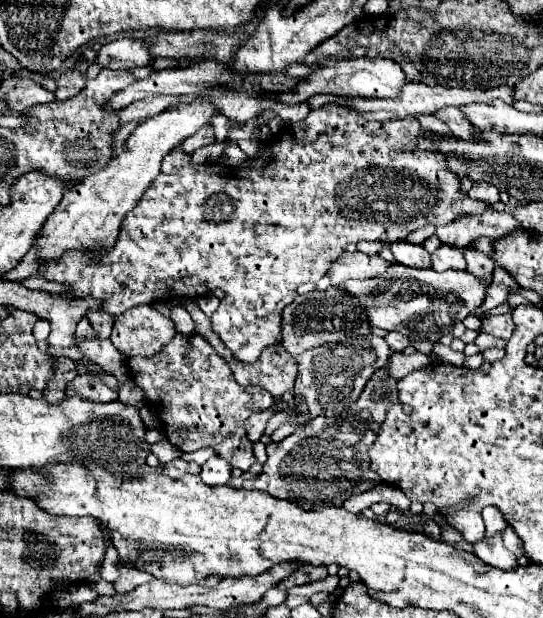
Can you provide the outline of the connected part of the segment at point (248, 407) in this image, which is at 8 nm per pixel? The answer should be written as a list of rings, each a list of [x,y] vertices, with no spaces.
[[[177,334],[159,354],[151,358],[129,358],[129,368],[131,378],[145,390],[147,402],[163,420],[173,446],[183,452],[209,446],[217,456],[243,472],[257,462],[253,456],[253,442],[245,432],[245,420],[255,412],[269,410],[275,398],[259,386],[239,386],[229,364],[203,336]]]

